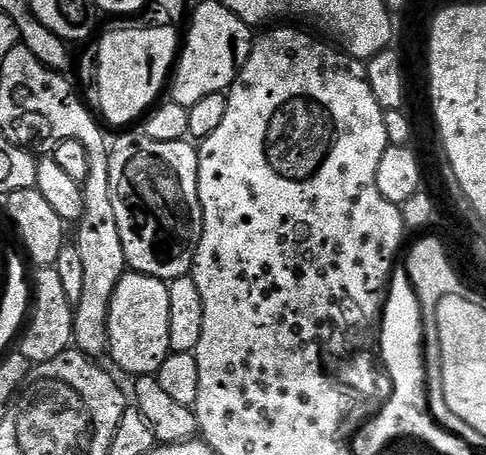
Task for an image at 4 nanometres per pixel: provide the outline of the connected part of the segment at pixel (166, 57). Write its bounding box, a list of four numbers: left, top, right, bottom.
[96,26,182,127]

